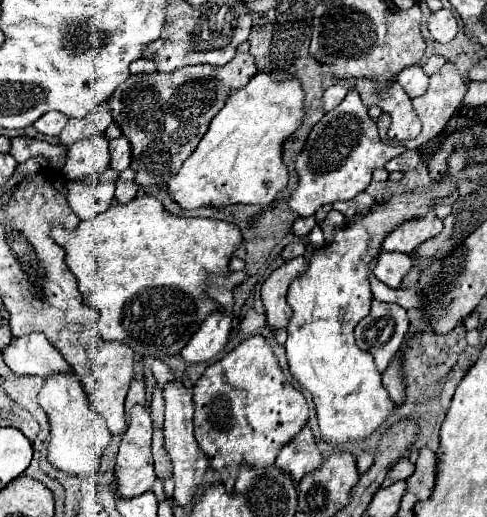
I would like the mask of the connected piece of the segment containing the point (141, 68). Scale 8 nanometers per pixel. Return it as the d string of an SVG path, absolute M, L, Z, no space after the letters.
M139 58L139 60L135 60L131 64L131 74L151 74L155 70L157 70L155 64L151 60L147 60L147 58Z

